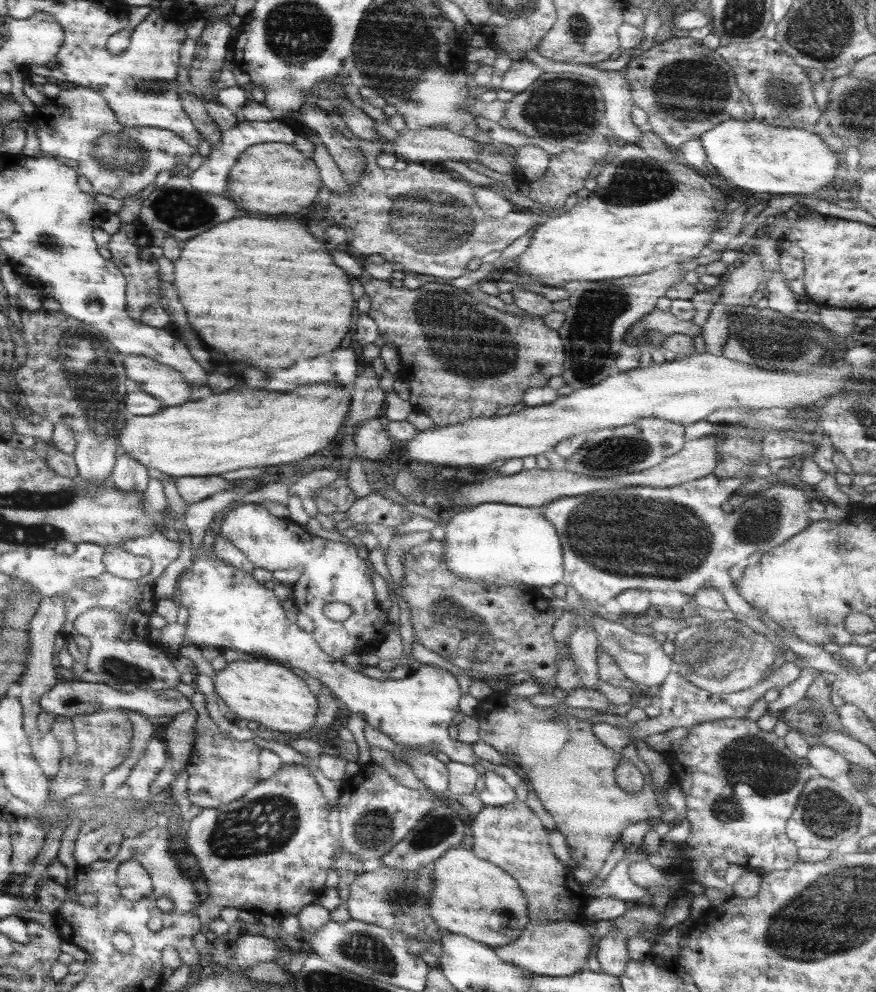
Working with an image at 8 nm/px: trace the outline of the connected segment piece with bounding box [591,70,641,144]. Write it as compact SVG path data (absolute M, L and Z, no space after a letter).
M593 70L592 82L597 85L603 101L602 127L612 133L619 143L635 144L639 127L631 122L633 101L622 70L619 72Z

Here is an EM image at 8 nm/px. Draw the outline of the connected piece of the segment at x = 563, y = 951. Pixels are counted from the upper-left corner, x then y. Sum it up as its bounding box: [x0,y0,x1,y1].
[492,921,595,976]

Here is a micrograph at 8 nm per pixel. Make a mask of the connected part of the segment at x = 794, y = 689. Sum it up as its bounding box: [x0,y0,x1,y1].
[765,668,817,716]

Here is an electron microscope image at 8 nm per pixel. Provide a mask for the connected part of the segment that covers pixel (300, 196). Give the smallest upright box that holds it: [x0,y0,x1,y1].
[225,143,321,214]

